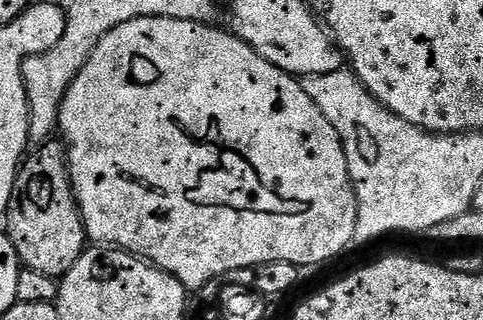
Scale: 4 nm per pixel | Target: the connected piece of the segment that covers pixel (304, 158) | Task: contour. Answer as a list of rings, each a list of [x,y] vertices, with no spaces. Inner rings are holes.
[[[145,16],[144,18],[129,20],[112,30],[108,30],[108,34],[104,34],[100,38],[100,42],[92,50],[92,54],[84,62],[84,66],[76,74],[76,78],[71,82],[58,114],[57,131],[60,133],[60,136],[62,132],[63,138],[61,137],[61,139],[68,149],[70,184],[74,188],[74,197],[86,227],[87,241],[93,242],[98,246],[109,246],[124,252],[131,252],[139,260],[144,260],[148,264],[155,264],[160,270],[172,274],[172,278],[180,281],[187,290],[194,290],[194,288],[199,288],[199,290],[205,289],[208,282],[223,278],[222,276],[229,277],[233,272],[241,268],[255,268],[261,264],[296,264],[299,266],[322,264],[325,260],[330,260],[333,256],[340,255],[353,240],[356,240],[358,230],[356,226],[358,203],[356,202],[356,194],[352,186],[352,178],[348,174],[348,158],[344,154],[344,146],[340,142],[340,134],[336,134],[332,122],[328,122],[328,118],[324,118],[320,106],[316,106],[316,102],[312,102],[312,98],[308,98],[308,94],[304,94],[302,84],[295,77],[290,76],[276,66],[272,66],[272,62],[260,58],[260,54],[256,54],[256,50],[252,50],[252,46],[245,44],[233,32],[225,27],[222,27],[222,29],[213,28],[214,26],[213,23],[200,20],[181,20],[180,18],[168,18],[167,16]]]

